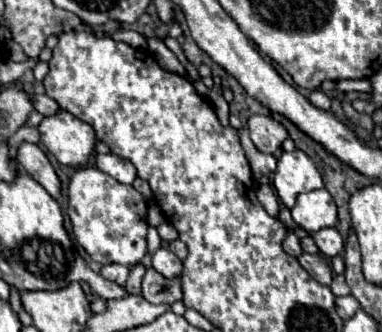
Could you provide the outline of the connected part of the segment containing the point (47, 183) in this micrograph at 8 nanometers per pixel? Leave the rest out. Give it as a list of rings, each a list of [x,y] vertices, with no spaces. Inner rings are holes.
[[[28,142],[22,144],[18,148],[16,160],[54,200],[60,198],[60,180],[52,168],[50,160],[36,144],[28,144]]]

